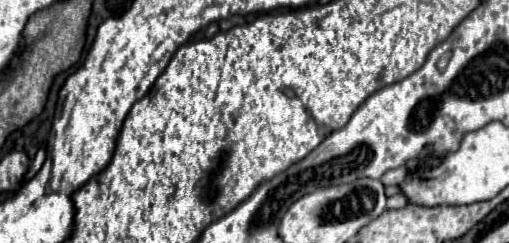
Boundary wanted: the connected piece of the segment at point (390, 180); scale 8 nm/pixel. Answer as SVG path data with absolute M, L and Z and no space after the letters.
M397 168L397 170L389 170L389 172L383 174L383 178L379 178L379 180L383 182L383 186L385 186L387 190L391 190L391 188L397 188L397 184L405 178L405 174L407 174L407 168Z

